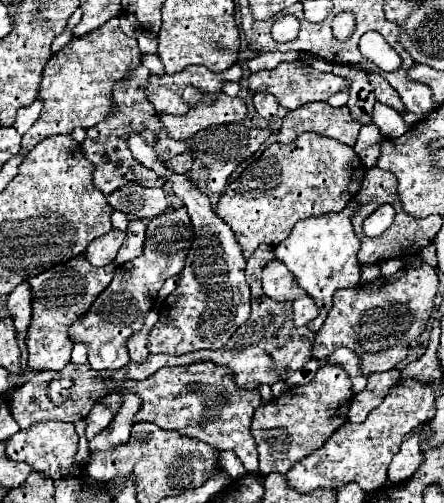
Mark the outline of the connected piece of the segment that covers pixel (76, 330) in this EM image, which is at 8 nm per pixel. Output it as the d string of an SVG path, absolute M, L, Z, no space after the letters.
M185 208L171 214L159 214L149 220L145 234L145 248L139 258L117 266L115 276L107 290L95 300L91 310L71 326L71 340L85 342L89 346L89 364L95 370L123 368L127 358L127 338L139 332L147 312L151 310L163 282L179 274L185 266L187 250L193 242L193 226Z

